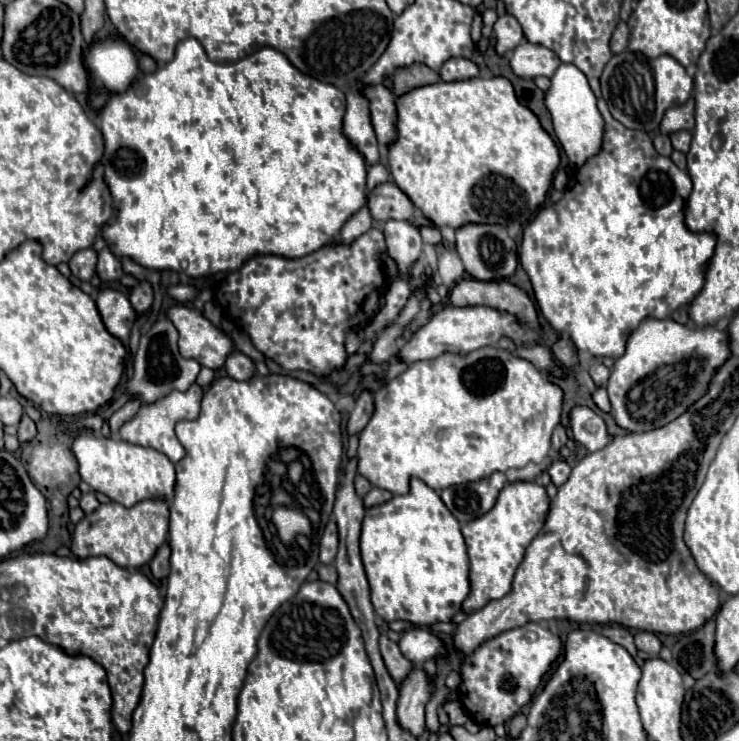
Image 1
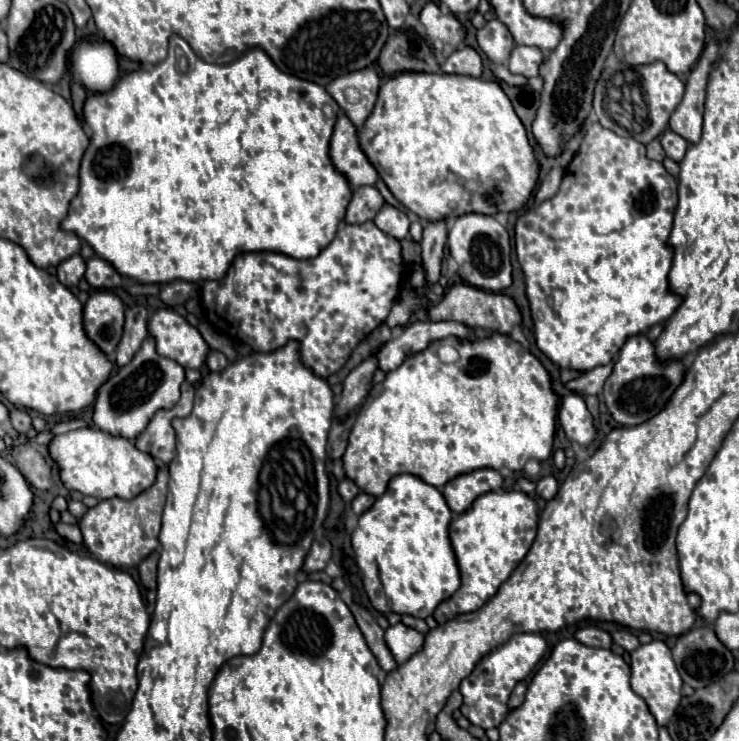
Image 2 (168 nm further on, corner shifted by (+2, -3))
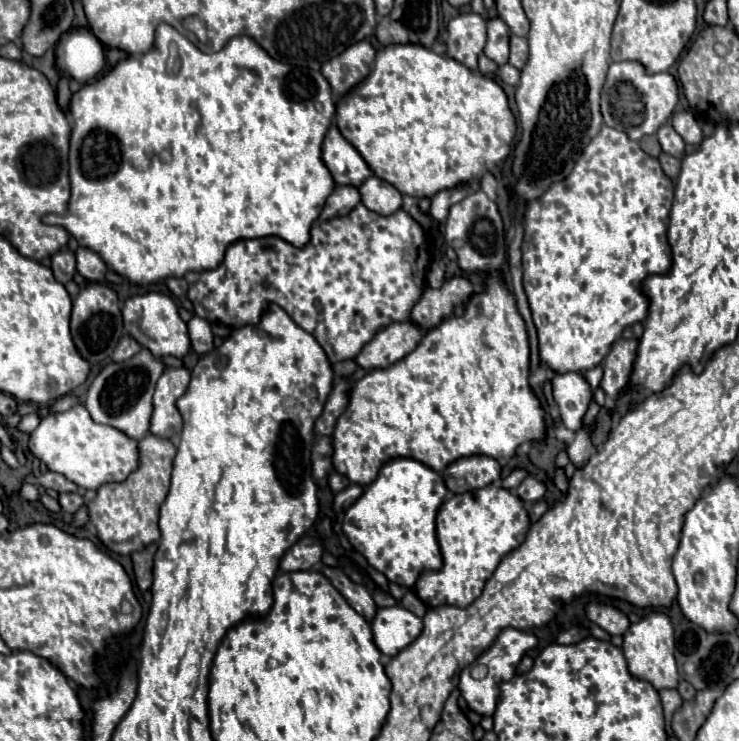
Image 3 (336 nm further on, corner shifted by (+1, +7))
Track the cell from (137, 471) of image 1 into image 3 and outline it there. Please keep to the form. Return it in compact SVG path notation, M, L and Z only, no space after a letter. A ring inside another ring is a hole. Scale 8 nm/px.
M82 404L54 416L44 416L40 426L30 434L30 450L48 470L64 474L70 482L86 490L98 490L108 482L124 482L138 468L140 460L138 440L112 426L96 424Z

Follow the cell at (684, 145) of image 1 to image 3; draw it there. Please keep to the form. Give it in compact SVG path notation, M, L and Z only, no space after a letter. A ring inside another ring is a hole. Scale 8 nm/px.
M664 124L658 130L658 140L660 140L660 146L662 146L664 152L668 152L668 154L672 154L676 158L682 158L684 150L686 150L686 144L670 124Z

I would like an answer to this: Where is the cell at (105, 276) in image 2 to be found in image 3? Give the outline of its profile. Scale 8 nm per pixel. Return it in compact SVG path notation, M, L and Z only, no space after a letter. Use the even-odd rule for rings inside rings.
M78 248L76 250L76 262L78 262L76 268L84 278L88 278L92 282L102 282L104 280L106 264L96 252L92 252L88 248Z

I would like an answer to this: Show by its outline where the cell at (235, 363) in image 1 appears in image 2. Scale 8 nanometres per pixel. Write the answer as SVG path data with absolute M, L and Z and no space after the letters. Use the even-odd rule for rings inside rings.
M209 350L205 364L211 366L211 372L219 372L219 370L223 370L227 366L227 358L225 358L225 354L221 354L217 350Z

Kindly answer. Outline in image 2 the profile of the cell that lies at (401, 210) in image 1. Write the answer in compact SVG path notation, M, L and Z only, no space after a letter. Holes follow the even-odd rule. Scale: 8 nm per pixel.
M361 186L355 188L351 194L351 202L345 212L345 222L347 224L363 224L367 220L373 220L375 214L383 206L383 196L375 186Z

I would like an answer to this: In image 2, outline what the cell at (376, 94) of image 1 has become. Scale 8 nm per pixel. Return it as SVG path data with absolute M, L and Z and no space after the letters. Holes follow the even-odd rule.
M363 68L361 72L349 72L349 76L339 76L337 80L333 80L333 84L327 84L325 88L341 106L341 110L345 110L347 118L357 128L361 128L375 106L379 76L373 68Z

